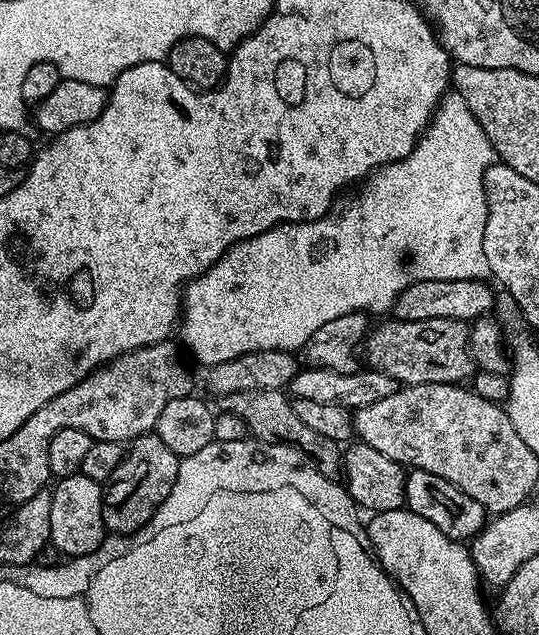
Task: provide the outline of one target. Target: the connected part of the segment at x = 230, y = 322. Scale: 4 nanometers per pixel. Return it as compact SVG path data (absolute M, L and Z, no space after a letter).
M447 90L434 110L434 118L425 132L418 136L418 143L404 157L387 167L379 167L373 175L361 184L358 199L346 203L342 208L331 210L320 219L313 219L307 223L280 223L277 227L268 229L251 239L240 241L234 247L229 247L203 275L198 275L192 282L186 284L182 296L182 313L180 316L181 342L186 342L185 350L195 355L200 362L206 363L207 368L215 367L217 363L232 361L242 354L256 353L264 350L280 350L297 352L305 347L307 341L320 329L320 325L328 325L328 321L336 321L336 317L344 317L353 311L389 312L394 306L396 297L408 285L416 281L468 281L469 279L486 279L490 275L488 257L484 257L484 225L488 217L488 201L484 189L486 171L496 162L494 147L488 141L488 133L480 129L480 121L472 117L472 109L468 109L464 97L456 90Z

